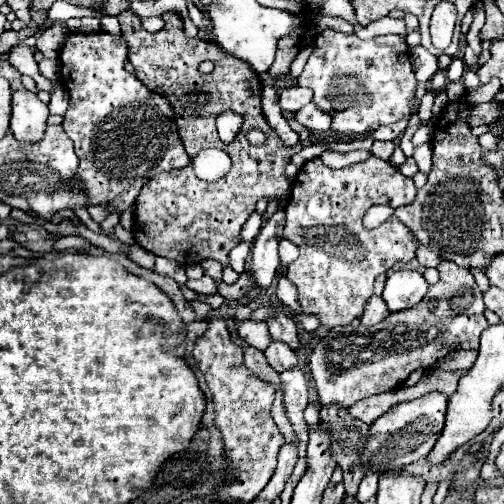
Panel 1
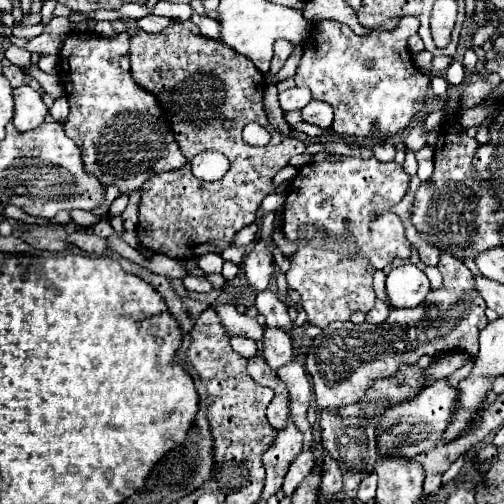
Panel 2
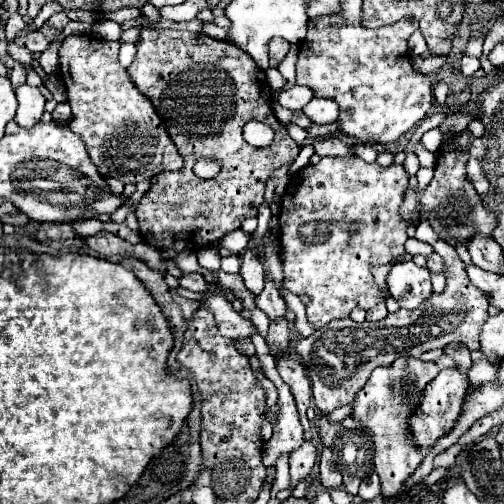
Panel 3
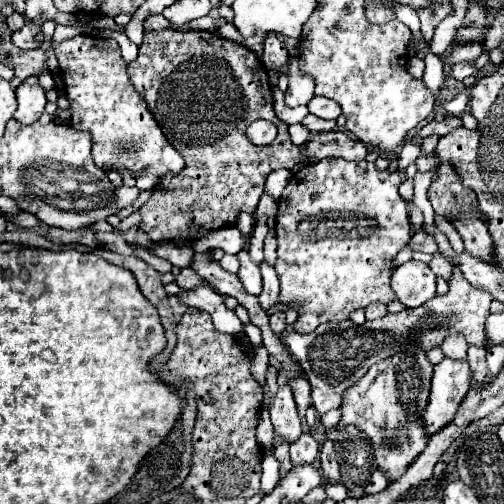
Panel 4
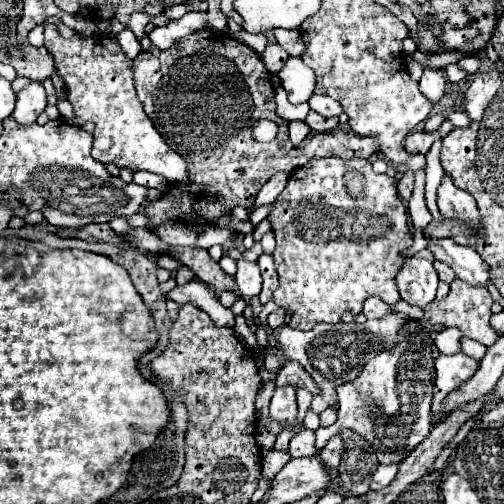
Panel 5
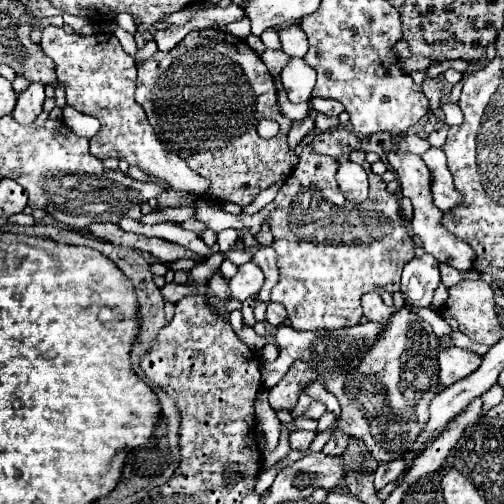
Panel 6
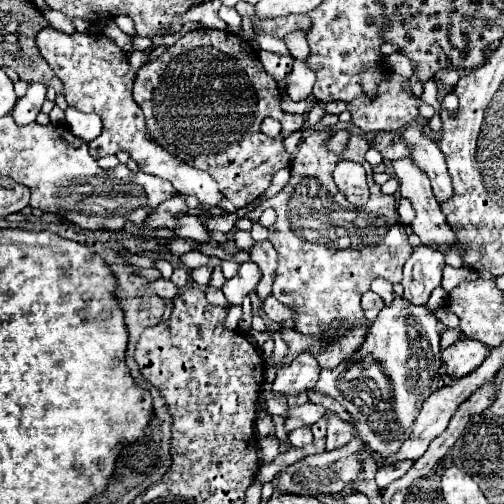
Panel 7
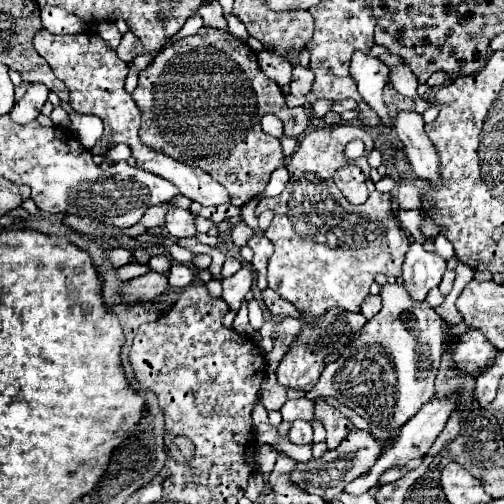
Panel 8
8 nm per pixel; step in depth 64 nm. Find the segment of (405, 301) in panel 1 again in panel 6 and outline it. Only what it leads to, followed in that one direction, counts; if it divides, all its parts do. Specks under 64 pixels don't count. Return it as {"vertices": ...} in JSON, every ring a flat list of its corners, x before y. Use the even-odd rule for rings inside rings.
{"vertices":[[432,254,414,256,402,272,402,294,410,306,430,306,432,294,440,284,440,260]]}

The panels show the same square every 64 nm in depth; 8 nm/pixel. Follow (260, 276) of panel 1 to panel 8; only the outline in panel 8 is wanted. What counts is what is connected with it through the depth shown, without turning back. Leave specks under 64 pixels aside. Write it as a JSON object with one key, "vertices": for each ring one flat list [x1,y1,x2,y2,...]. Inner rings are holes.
{"vertices":[[242,266,234,276,222,280,222,298,230,306,230,310,238,310,240,304,244,302,244,296,252,288,252,270]]}

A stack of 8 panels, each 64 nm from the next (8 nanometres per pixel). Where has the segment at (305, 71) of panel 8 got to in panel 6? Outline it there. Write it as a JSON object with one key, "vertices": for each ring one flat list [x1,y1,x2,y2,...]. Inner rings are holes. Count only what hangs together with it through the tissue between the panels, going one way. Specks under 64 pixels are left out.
{"vertices":[[292,58,280,74,290,102,308,102,316,84,316,72,302,60]]}

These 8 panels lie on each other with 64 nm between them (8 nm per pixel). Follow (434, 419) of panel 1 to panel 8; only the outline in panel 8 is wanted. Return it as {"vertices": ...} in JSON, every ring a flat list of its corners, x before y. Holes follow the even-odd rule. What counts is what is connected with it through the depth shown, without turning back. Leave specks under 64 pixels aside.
{"vertices":[[468,330,466,334,462,334,452,348,456,368,464,372,480,372,488,368,490,364,494,364,498,352,500,350,496,350,496,346,478,330]]}

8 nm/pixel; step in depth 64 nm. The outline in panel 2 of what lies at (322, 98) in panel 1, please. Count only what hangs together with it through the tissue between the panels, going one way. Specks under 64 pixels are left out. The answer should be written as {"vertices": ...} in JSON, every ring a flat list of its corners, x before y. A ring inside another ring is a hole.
{"vertices":[[414,16,400,18,400,24,394,30,372,30,366,36,354,34,354,30,336,20,320,20,314,24,314,30,304,46,304,54,298,64,298,72,294,76,296,86,306,86,312,90,312,98,332,104,334,108,334,124,332,130,338,134,348,134,356,138,394,138,402,130,406,130,420,112,416,104,422,106,428,100,430,92,430,76,422,74,410,58,408,38,418,32,420,22]]}

